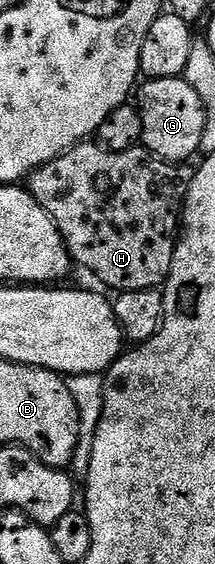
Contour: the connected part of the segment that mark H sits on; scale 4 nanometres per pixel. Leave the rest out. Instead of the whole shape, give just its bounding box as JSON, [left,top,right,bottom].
[26,140,193,292]

